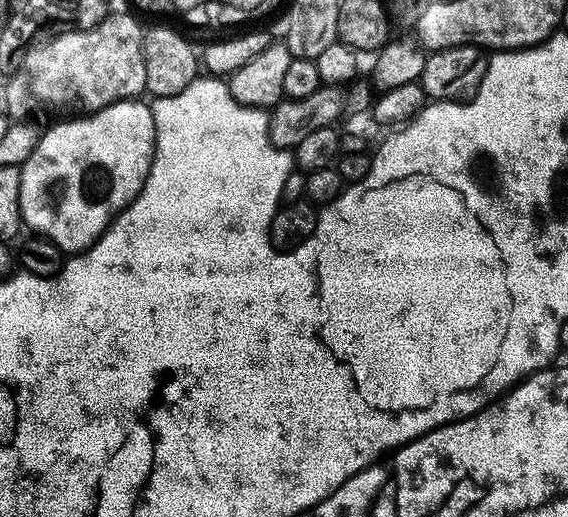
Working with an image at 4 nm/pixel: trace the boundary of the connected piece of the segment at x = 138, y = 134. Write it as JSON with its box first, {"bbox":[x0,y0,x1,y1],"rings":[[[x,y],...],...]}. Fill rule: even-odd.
{"bbox":[19,100,157,252],"rings":[[[130,100],[127,102],[116,102],[107,108],[97,111],[96,114],[84,116],[73,116],[70,122],[61,122],[58,126],[53,126],[49,131],[44,132],[37,139],[37,147],[27,156],[27,160],[22,162],[19,169],[21,171],[21,183],[19,184],[19,204],[21,205],[21,220],[32,233],[41,235],[42,238],[50,238],[62,252],[80,252],[89,249],[103,231],[108,228],[109,223],[129,205],[137,199],[137,194],[143,188],[143,184],[149,175],[149,169],[153,163],[153,148],[157,145],[157,133],[155,132],[155,120],[152,109],[145,106],[141,100]]]}

